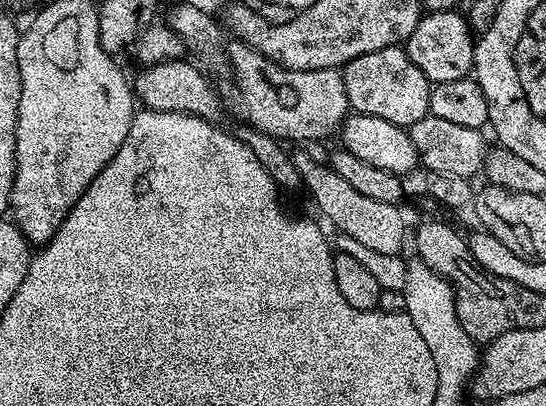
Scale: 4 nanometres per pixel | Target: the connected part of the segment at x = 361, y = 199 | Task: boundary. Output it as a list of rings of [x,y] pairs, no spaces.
[[[300,149],[292,154],[292,161],[302,177],[303,188],[309,191],[319,211],[336,227],[341,234],[353,237],[354,241],[377,250],[378,253],[397,255],[404,243],[404,215],[397,204],[377,201],[363,196],[358,189],[352,188],[325,162],[314,159],[308,152]]]

